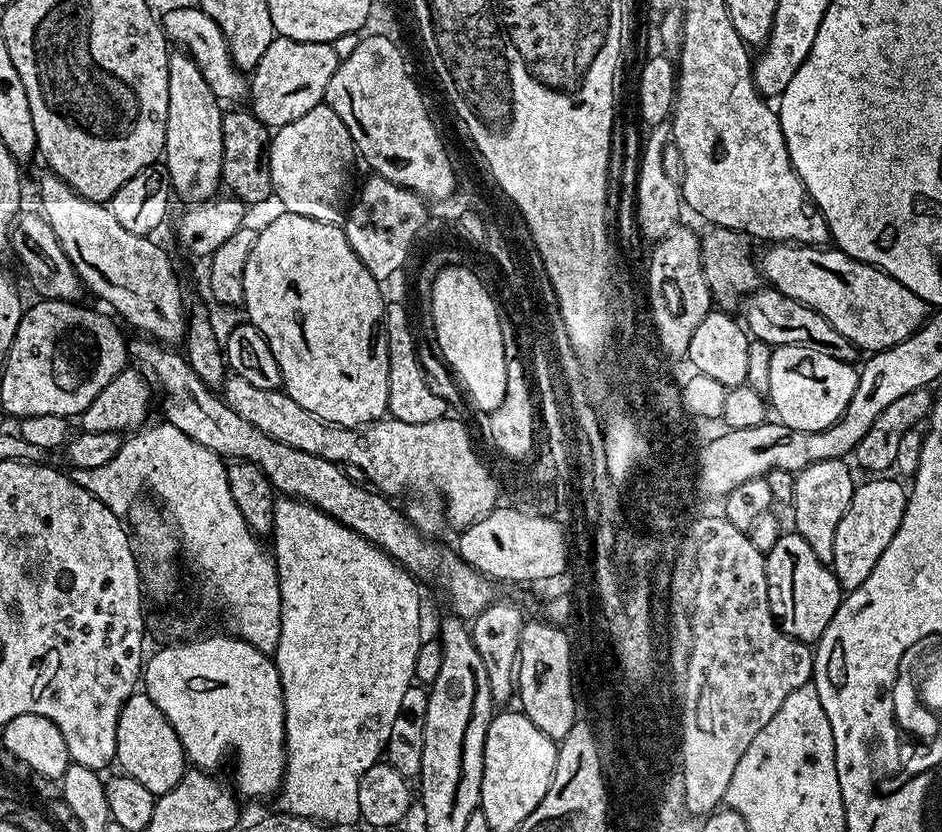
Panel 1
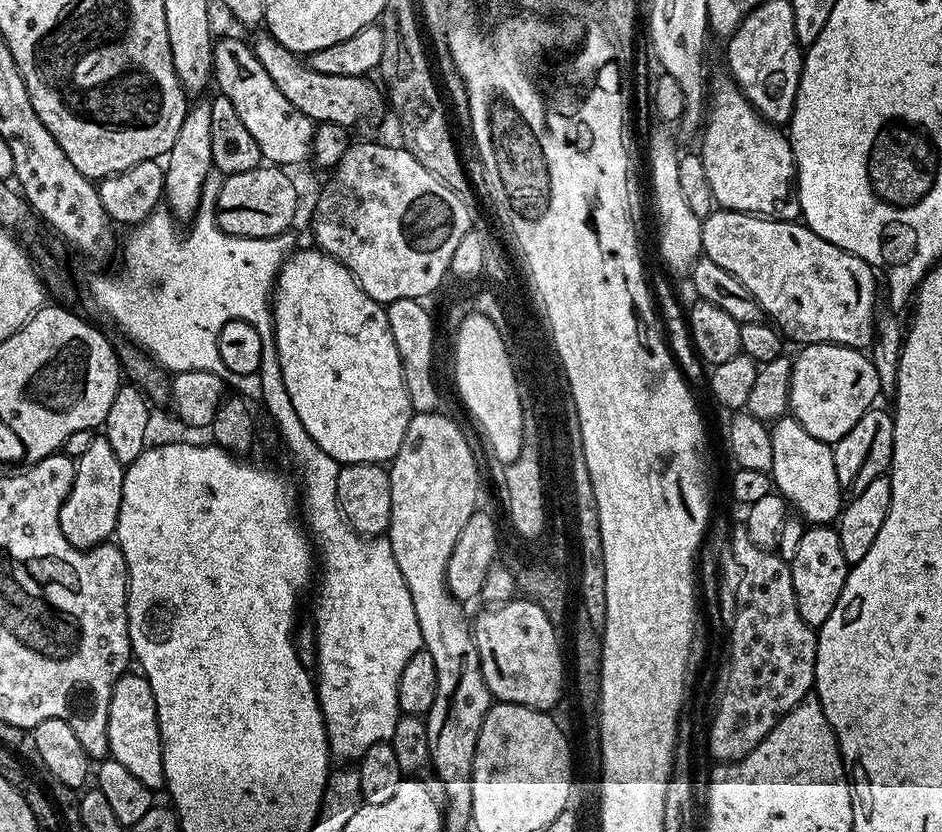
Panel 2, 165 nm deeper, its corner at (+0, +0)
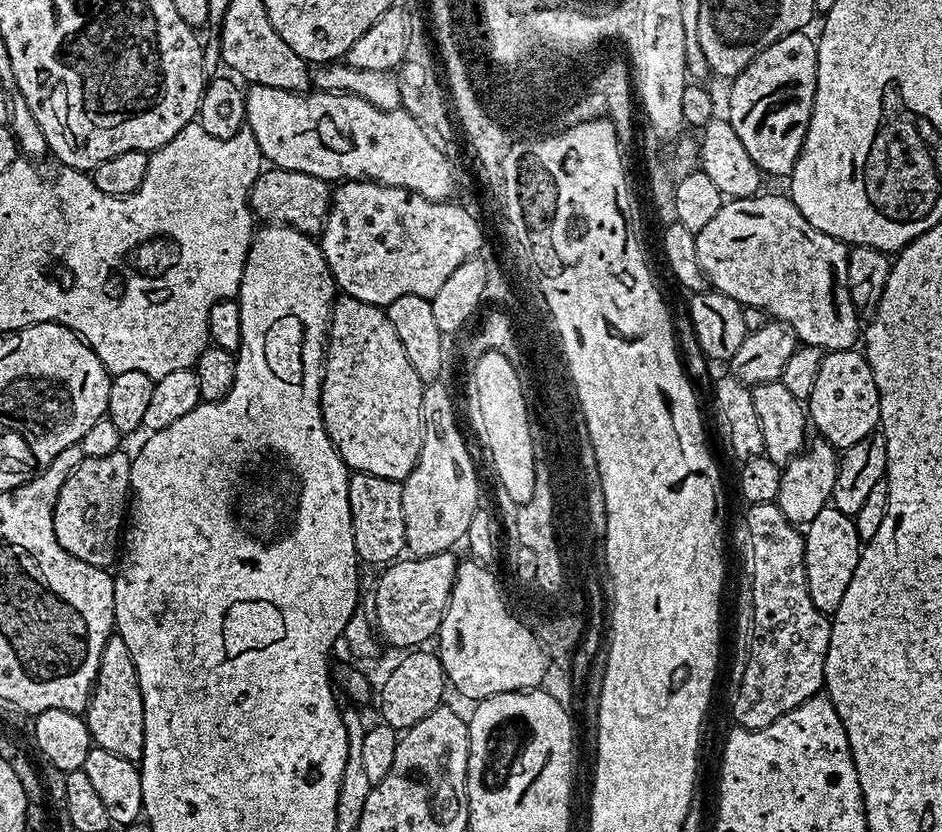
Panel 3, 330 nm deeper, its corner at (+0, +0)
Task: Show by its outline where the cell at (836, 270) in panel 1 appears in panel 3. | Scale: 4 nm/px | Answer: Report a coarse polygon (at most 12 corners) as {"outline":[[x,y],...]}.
{"outline":[[787,195],[729,199],[695,233],[707,283],[851,349],[849,245]]}

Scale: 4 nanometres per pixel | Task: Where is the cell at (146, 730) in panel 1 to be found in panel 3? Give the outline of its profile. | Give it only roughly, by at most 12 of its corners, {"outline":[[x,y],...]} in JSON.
{"outline":[[119,634],[102,650],[86,719],[95,747],[137,762],[142,690]]}

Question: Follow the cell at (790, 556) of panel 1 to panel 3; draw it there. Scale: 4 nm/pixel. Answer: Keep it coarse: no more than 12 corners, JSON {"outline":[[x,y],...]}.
{"outline":[[823,508],[804,532],[810,602],[831,614],[854,578],[856,521]]}

